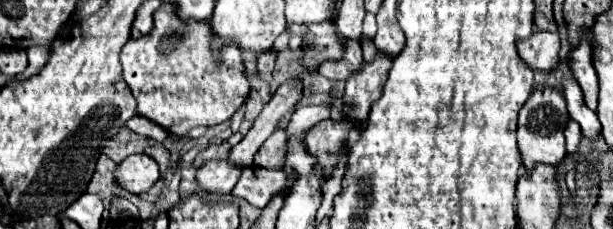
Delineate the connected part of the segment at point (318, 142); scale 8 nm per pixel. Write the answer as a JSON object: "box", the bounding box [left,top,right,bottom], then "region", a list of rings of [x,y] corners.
{"box":[306,115,362,173],"region":[[[346,115],[342,121],[326,119],[318,125],[314,125],[306,135],[306,145],[310,153],[314,153],[322,165],[322,169],[328,173],[334,169],[334,165],[340,159],[340,149],[344,143],[348,143],[350,133],[362,133],[362,127],[358,127],[354,121],[350,121]]]}

